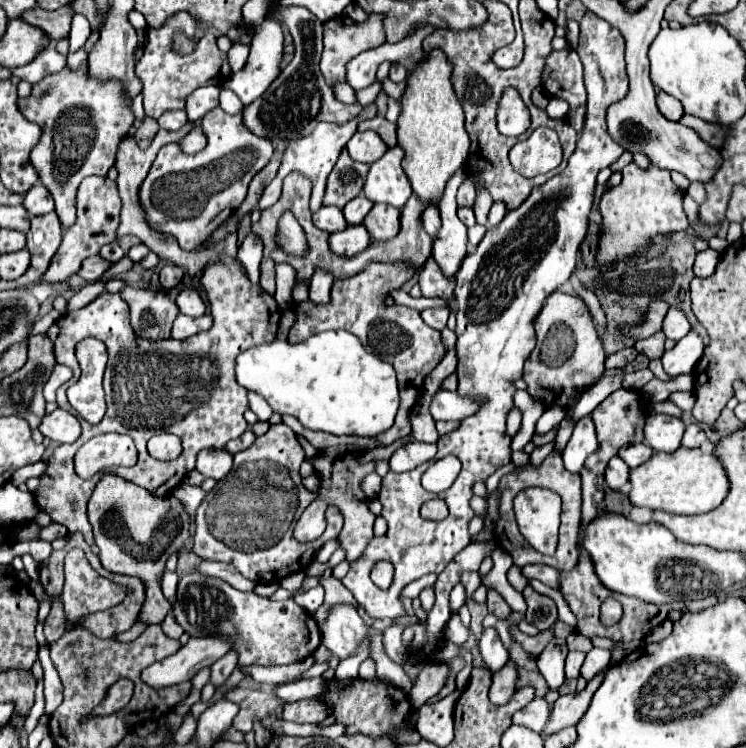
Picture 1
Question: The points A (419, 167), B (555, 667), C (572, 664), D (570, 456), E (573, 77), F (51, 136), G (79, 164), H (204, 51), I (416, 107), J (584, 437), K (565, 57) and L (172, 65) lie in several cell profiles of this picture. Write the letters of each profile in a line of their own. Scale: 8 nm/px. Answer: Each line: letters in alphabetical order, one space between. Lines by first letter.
A I
B
C
D J
E K
F G
H L

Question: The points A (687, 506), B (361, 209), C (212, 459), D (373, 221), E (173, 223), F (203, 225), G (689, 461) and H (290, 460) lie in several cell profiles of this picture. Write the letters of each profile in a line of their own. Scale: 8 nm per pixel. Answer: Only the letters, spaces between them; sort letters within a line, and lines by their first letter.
A G
B
C
D
E F
H

